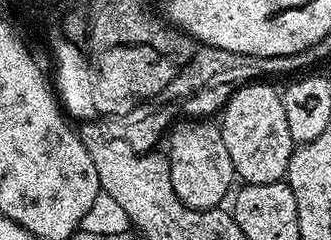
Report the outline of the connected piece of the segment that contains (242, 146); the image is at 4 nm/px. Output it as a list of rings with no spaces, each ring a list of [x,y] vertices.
[[[258,80],[247,86],[238,86],[219,114],[221,135],[227,144],[235,175],[245,184],[275,184],[282,181],[289,173],[289,161],[295,149],[291,128],[287,128],[287,112],[283,112],[281,94],[275,87],[268,86],[269,84],[268,81]]]

